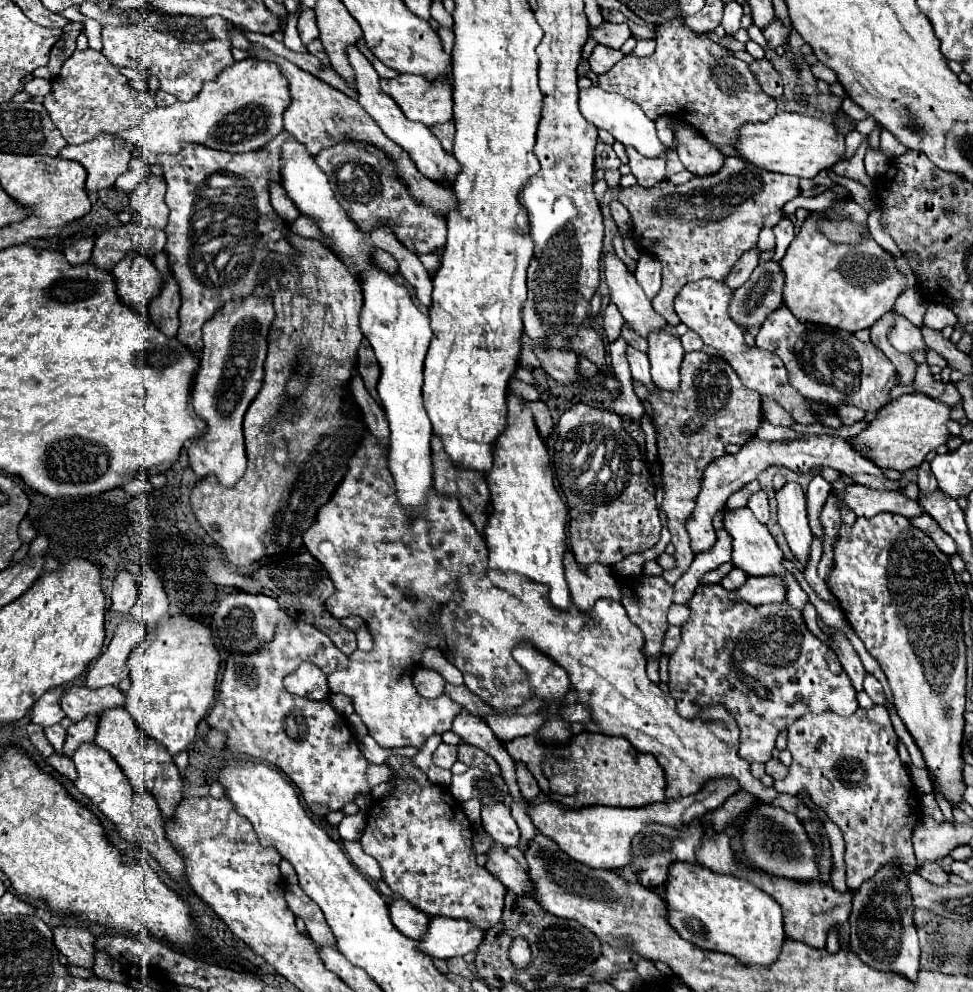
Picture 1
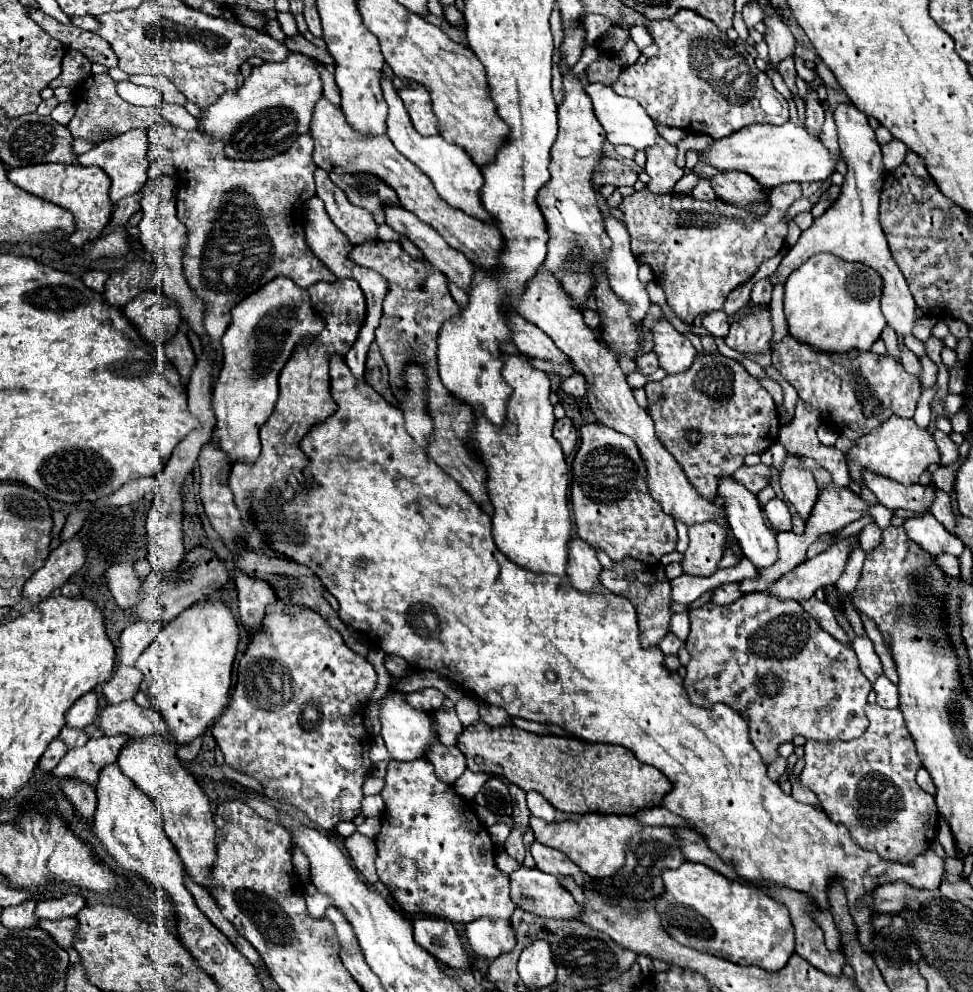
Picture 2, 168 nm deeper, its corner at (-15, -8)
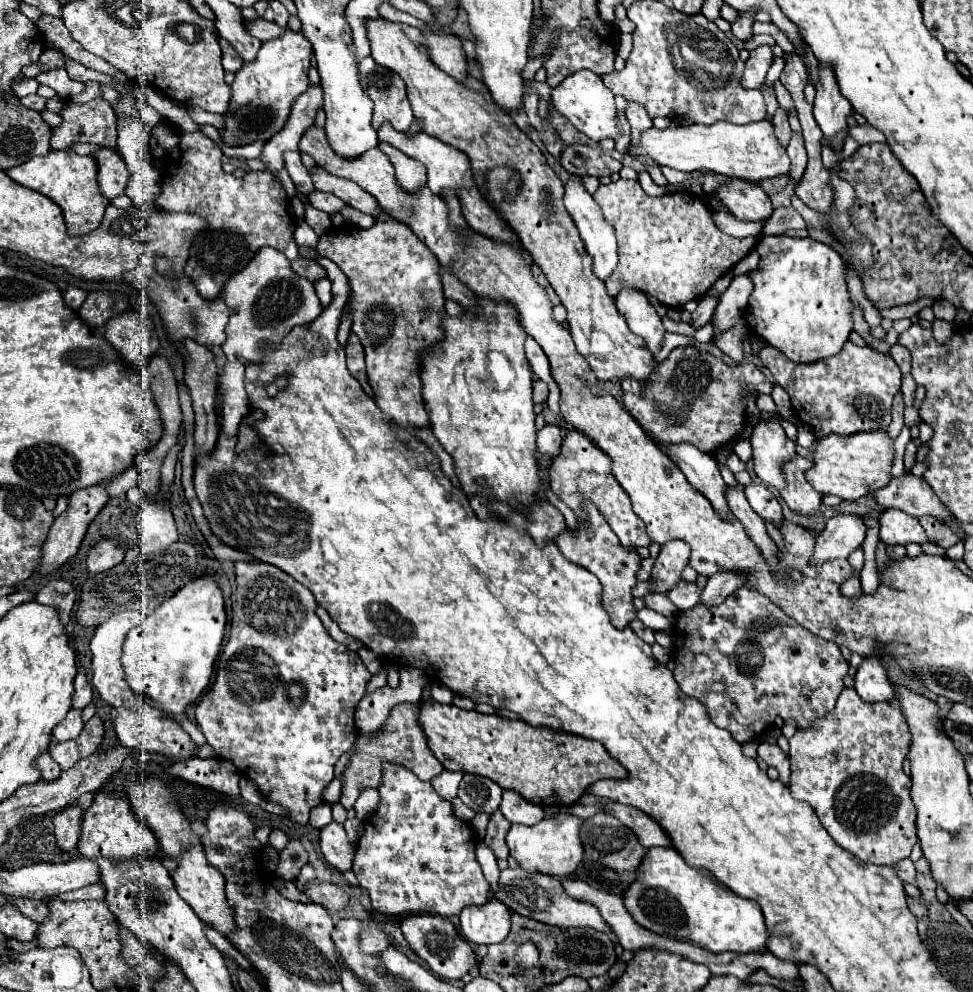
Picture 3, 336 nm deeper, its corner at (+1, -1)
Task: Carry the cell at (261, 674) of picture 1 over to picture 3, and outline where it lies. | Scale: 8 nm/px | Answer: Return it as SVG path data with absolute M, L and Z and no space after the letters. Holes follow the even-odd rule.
M236 563L236 591L232 593L232 625L230 625L230 639L222 651L222 659L218 661L218 673L216 673L216 681L212 685L212 689L200 699L198 707L196 707L196 723L200 727L200 731L204 733L206 737L206 743L214 749L214 753L222 759L228 759L236 765L236 769L248 777L256 787L258 791L272 803L280 805L284 811L288 811L288 819L294 821L294 823L300 823L300 825L308 825L308 819L310 819L310 811L314 807L320 807L324 805L326 801L322 799L322 793L324 789L328 787L328 783L334 779L334 765L336 761L340 759L340 755L344 751L348 751L358 735L356 731L356 725L354 725L354 711L356 711L356 705L360 703L364 691L366 691L366 685L370 681L370 673L368 669L364 667L362 659L358 657L356 651L350 651L346 645L340 645L336 643L324 629L322 621L314 615L316 613L316 599L314 595L304 587L300 585L294 577L290 577L288 573L280 571L278 567L274 565L268 565L268 563Z

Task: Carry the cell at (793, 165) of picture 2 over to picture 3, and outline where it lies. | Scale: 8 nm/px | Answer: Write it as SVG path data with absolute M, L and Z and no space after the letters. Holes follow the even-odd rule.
M728 121L714 123L710 127L704 125L688 125L688 127L668 127L668 129L648 129L644 137L640 137L638 147L628 147L628 153L648 155L656 159L660 165L668 165L672 169L690 173L690 171L714 171L724 177L742 177L752 183L788 175L790 173L790 157L786 147L776 139L770 121L758 121L748 125L734 125Z

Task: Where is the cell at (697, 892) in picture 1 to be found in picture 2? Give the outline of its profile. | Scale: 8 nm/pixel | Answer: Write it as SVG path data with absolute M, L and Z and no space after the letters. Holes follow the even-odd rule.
M684 862L676 870L664 870L664 894L656 898L656 912L664 930L680 944L764 970L780 970L794 954L794 926L788 908L748 884L728 880L720 872Z

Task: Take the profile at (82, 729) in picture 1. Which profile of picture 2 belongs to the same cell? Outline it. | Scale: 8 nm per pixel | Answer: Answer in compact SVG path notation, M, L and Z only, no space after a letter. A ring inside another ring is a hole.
M102 736L98 740L88 740L80 748L70 748L66 756L60 760L54 778L76 778L88 786L96 786L98 774L104 766L116 764L120 750L128 744L130 738L120 736Z

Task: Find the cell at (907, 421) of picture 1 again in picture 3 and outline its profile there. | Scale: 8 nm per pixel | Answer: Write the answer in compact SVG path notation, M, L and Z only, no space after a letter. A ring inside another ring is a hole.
M860 431L860 433L852 433L848 437L828 435L818 441L818 449L814 453L814 467L810 471L806 471L806 477L812 483L812 487L824 495L832 493L846 501L856 501L862 495L874 493L876 489L880 489L892 481L892 473L890 473L892 463L894 463L894 439L886 431Z

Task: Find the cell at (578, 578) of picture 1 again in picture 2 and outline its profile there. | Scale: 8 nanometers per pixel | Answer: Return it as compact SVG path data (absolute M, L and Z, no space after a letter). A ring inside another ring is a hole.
M572 536L568 546L568 578L572 586L580 592L592 590L592 586L600 582L598 580L600 570L602 566L592 546L588 546L588 542L584 542L582 538Z

